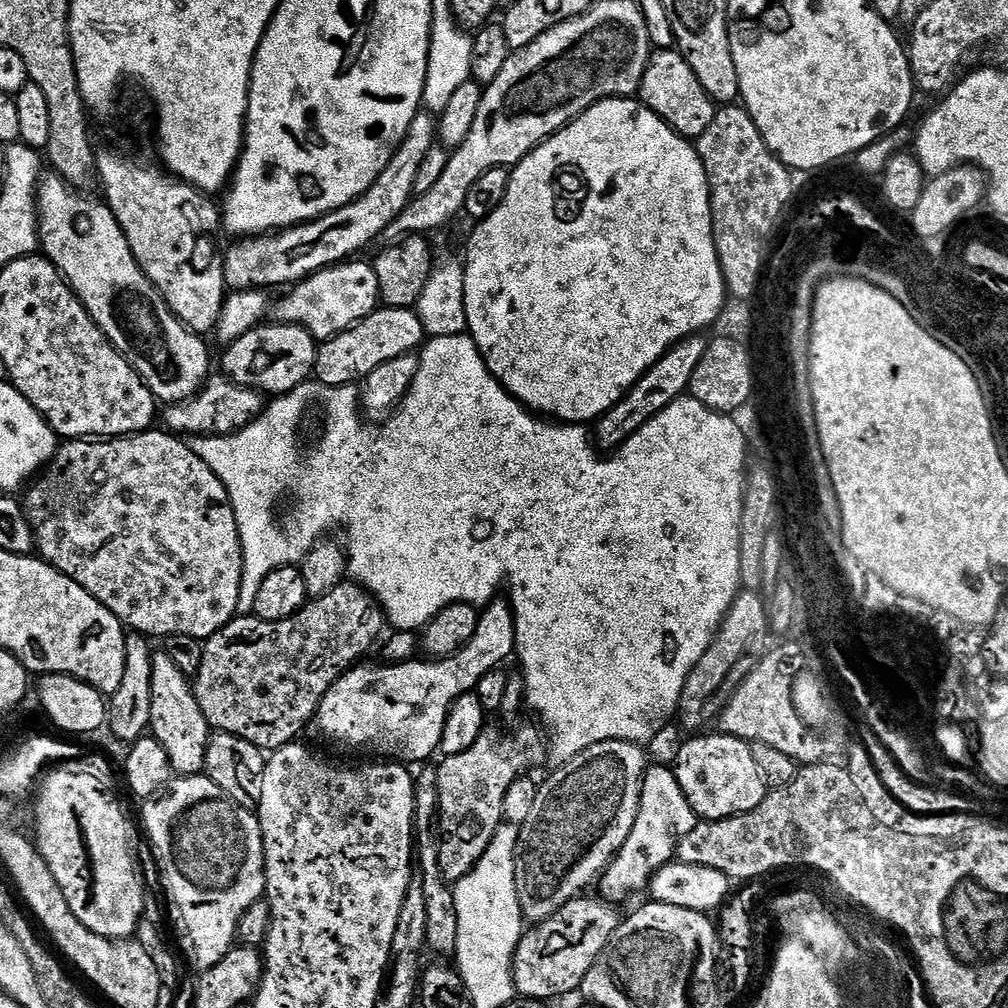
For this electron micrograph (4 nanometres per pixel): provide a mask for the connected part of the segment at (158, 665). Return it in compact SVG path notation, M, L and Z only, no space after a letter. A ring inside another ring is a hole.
M156 654L152 658L152 723L150 732L166 750L172 762L172 771L177 777L198 776L205 771L210 725L208 719L202 714L200 703L196 701L196 693L189 677L184 675L184 671L167 654L161 654L161 656Z

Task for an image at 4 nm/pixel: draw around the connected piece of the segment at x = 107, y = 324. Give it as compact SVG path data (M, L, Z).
M56 174L50 176L38 189L39 247L43 255L63 273L77 296L95 317L96 324L103 329L104 336L128 358L129 364L144 379L157 401L169 406L190 400L204 388L210 376L208 348L200 341L203 339L168 309L168 304L160 297L160 292L138 266L126 242L126 234L107 203L103 199L91 200L88 197L91 195L73 188Z

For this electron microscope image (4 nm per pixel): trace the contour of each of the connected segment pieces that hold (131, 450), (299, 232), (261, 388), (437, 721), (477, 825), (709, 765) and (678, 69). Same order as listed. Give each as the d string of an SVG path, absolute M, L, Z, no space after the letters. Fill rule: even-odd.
M149 430L133 432L130 436L115 438L72 438L68 444L59 449L47 468L39 477L40 488L29 487L26 508L38 521L38 552L53 568L62 574L73 577L98 602L105 604L120 620L121 624L140 634L149 637L167 638L173 634L190 634L194 638L205 641L218 630L222 630L234 619L240 604L240 587L246 581L246 565L244 563L244 547L240 541L240 527L236 514L232 509L232 499L224 483L210 470L210 466L192 449L191 443L185 442L179 435L168 430ZM52 484L64 484L60 492L52 496Z
M427 110L417 112L414 122L408 127L408 137L392 156L382 174L356 200L351 200L333 212L327 212L317 220L294 224L291 228L247 237L237 241L223 259L224 282L229 291L245 292L268 290L270 286L292 286L314 272L321 272L334 264L347 261L367 244L379 241L384 231L406 210L417 191L416 179L428 151L438 140L438 120Z
M271 323L254 327L227 345L222 372L233 383L261 394L294 392L316 371L318 342L301 324Z
M493 599L483 609L474 638L470 638L466 647L453 656L424 660L413 658L405 660L403 664L393 665L384 662L381 668L371 668L368 662L364 662L349 668L322 698L320 709L316 711L315 727L320 727L321 734L336 744L345 744L348 748L365 748L368 752L377 752L380 755L377 757L391 758L396 762L424 760L427 756L437 755L448 715L456 701L476 690L488 672L499 669L504 664L503 660L512 651L517 651L514 608L500 599Z
M492 724L487 725L478 741L468 751L462 754L447 756L437 767L439 774L436 786L439 790L438 822L441 829L449 832L450 838L443 839L439 845L439 865L444 879L455 884L472 872L473 866L481 860L490 842L496 836L497 830L504 822L504 800L509 787L520 776L525 775L536 762L542 758L542 736L534 726L522 728L518 738L502 736Z
M700 734L697 740L686 741L674 763L674 771L682 786L682 794L686 794L686 802L690 802L701 821L725 820L754 810L754 806L761 804L765 798L766 785L754 763L752 744L741 740L739 736L704 735L708 734Z
M672 48L653 51L642 74L638 99L685 138L698 138L706 134L706 129L710 127L710 122L714 122L718 111L716 101L710 98L710 94L706 94L706 90L702 90L698 74L690 70L690 62L686 62L686 58L679 50Z

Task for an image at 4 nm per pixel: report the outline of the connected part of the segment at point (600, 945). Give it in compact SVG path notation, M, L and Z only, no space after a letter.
M577 898L566 902L566 906L562 906L562 910L558 910L550 919L542 921L540 924L529 927L525 931L524 935L520 937L518 946L516 947L516 953L512 959L512 977L516 983L516 991L521 997L527 998L529 1000L542 1000L545 1002L551 1002L555 996L568 996L571 992L575 993L579 989L580 983L586 978L586 974L590 969L597 967L598 961L596 959L603 957L605 955L608 943L613 934L618 930L622 916L621 913L618 914L615 912L613 905L609 901L603 898L595 898L596 900L584 900L588 898Z

